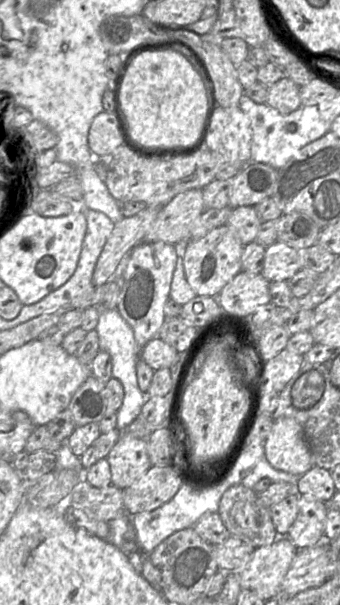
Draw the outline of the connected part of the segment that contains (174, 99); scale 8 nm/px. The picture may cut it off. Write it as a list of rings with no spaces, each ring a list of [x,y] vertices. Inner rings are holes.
[[[172,50],[163,51],[148,51],[140,54],[135,58],[130,67],[128,68],[120,88],[120,102],[122,111],[126,117],[129,132],[132,138],[138,143],[150,149],[168,149],[168,148],[186,148],[197,147],[203,143],[206,138],[207,131],[212,119],[211,108],[209,105],[208,90],[211,90],[211,85],[203,77],[198,70],[194,67],[190,59],[197,61],[197,59],[190,52],[176,52]]]

